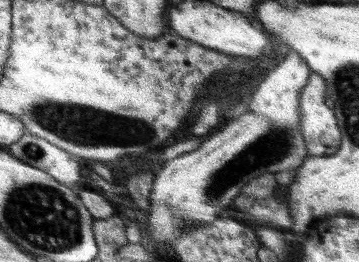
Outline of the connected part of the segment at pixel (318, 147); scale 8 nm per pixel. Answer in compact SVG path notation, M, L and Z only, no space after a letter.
M311 72L309 76L309 82L299 96L299 123L300 132L304 135L304 146L306 146L306 152L311 157L324 158L326 155L330 156L334 153L338 153L338 148L341 148L341 132L338 132L336 126L335 112L332 112L326 104L324 104L324 92L328 87L325 85L325 79L319 74Z

